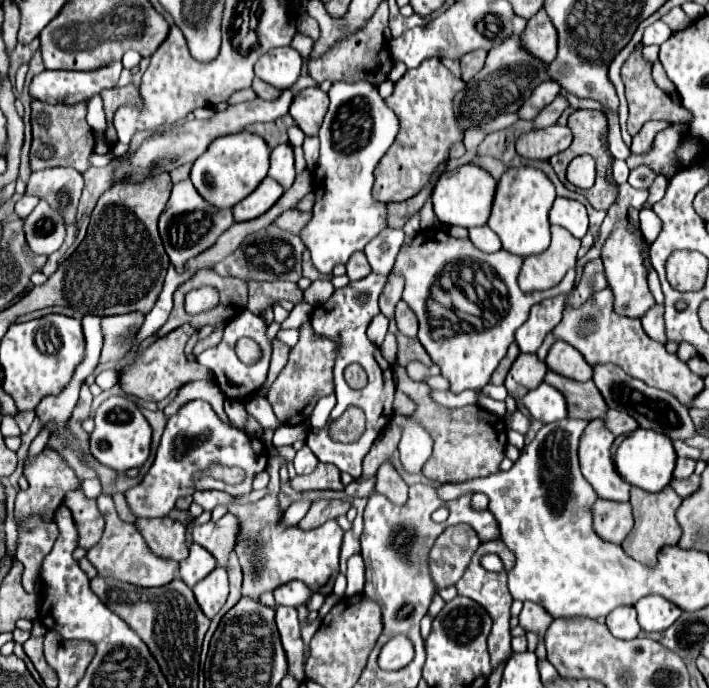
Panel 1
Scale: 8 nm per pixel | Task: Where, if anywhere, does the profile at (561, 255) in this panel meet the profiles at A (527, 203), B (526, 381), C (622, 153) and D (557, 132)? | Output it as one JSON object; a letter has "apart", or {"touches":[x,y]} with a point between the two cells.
{"A":{"touches":[545,248]},"B":"apart","C":"apart","D":"apart"}

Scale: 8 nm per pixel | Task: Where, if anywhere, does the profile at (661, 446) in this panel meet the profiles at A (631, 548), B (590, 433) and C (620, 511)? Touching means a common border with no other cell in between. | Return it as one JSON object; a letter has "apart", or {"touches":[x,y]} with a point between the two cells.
{"A":{"touches":[650,491]},"B":{"touches":[615,466]},"C":"apart"}

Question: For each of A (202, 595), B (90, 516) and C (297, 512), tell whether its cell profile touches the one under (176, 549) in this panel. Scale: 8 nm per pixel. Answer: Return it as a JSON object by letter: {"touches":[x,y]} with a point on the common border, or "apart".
{"A":"apart","B":"apart","C":"apart"}

